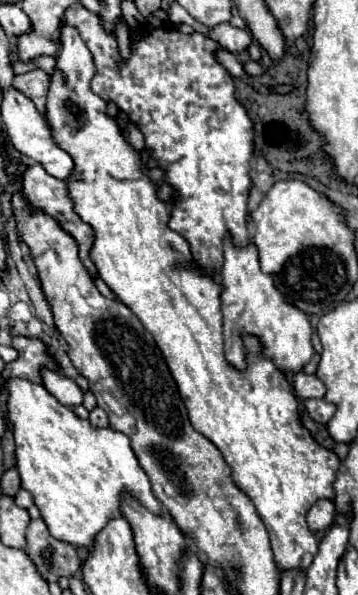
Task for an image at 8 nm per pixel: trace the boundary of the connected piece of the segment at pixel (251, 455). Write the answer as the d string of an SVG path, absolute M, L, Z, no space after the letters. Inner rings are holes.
M65 26L61 32L61 54L57 58L57 70L51 76L51 86L47 94L47 124L55 142L75 160L75 180L69 180L67 186L71 192L71 200L75 200L75 212L95 230L91 260L95 262L99 276L109 284L119 300L153 334L159 350L167 360L167 366L171 368L171 374L175 376L193 428L207 436L219 448L231 468L233 482L255 504L257 514L261 516L269 532L271 548L279 568L307 570L319 542L315 534L307 528L305 516L317 500L335 498L333 482L341 462L331 450L321 446L301 424L299 400L293 392L293 386L289 384L287 376L275 366L275 362L265 356L257 336L243 336L247 362L245 370L237 370L227 362L223 350L223 286L195 264L185 238L167 226L171 218L169 210L157 198L157 186L145 174L141 156L123 138L115 118L105 114L107 104L89 88L93 74L95 64L91 60L89 48L83 44L75 28ZM67 102L79 106L77 118L71 112L73 104Z

